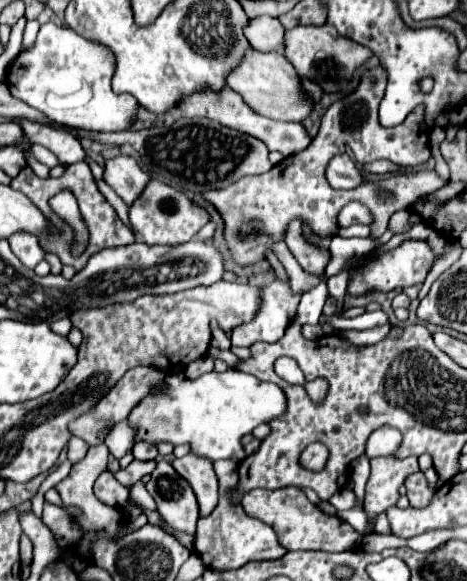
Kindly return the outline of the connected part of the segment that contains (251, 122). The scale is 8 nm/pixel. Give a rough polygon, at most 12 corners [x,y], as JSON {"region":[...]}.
{"region":[[229,86],[181,98],[205,116],[251,134],[285,158],[311,144],[301,124],[257,114]]}

